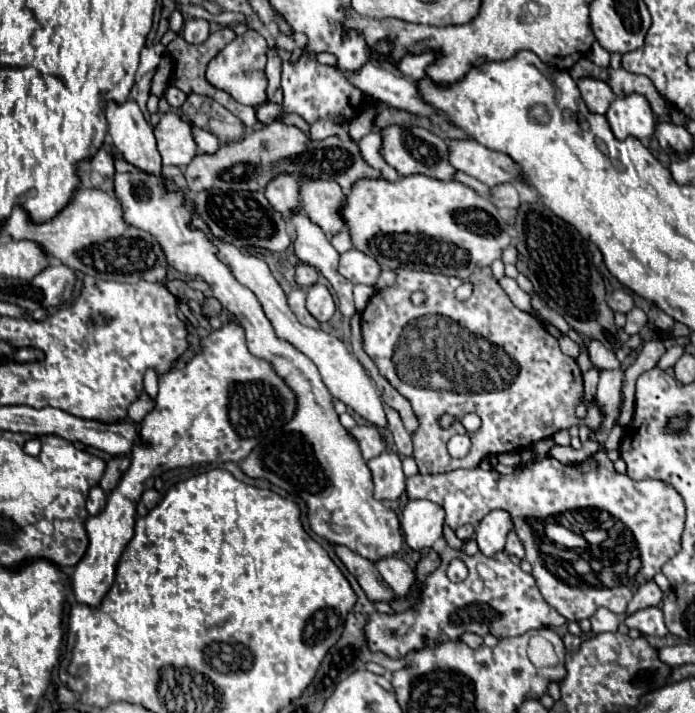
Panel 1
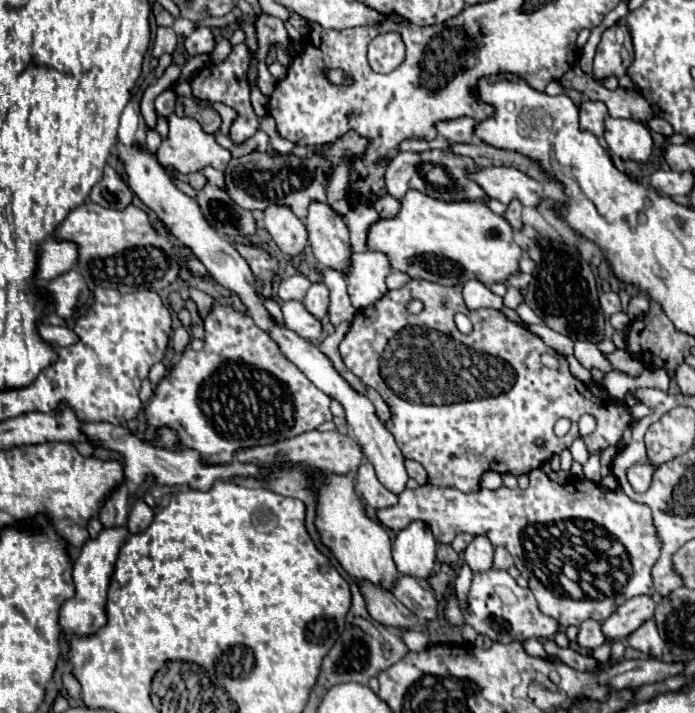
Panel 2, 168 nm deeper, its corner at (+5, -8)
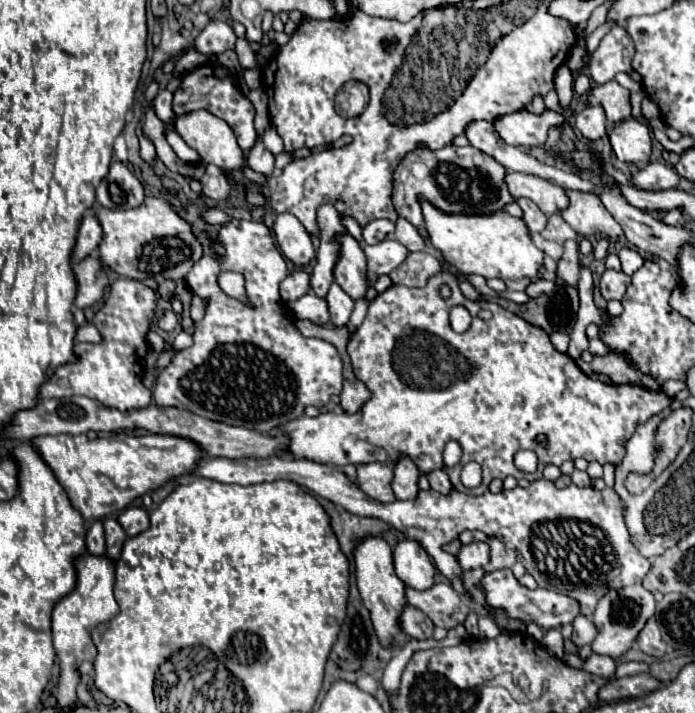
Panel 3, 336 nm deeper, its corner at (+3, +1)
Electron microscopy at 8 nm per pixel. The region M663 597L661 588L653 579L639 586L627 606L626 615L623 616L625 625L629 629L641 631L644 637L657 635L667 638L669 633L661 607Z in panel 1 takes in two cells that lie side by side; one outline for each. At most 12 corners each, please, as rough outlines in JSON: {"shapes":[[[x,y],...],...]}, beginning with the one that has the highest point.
{"shapes":[[[651,579],[639,586],[626,615],[660,607],[664,594]],[[662,607],[624,615],[629,629],[644,637],[669,636]]]}

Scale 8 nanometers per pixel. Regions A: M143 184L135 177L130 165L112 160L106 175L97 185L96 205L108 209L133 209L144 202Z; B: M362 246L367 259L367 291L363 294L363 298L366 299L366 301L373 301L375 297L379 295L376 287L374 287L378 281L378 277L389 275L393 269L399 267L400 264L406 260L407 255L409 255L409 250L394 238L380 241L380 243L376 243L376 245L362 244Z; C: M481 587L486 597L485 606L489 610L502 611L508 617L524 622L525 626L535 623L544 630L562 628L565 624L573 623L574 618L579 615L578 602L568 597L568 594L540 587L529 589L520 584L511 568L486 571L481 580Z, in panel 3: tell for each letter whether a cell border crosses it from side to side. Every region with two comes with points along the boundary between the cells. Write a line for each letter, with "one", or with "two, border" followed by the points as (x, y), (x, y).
A: one
B: one
C: one

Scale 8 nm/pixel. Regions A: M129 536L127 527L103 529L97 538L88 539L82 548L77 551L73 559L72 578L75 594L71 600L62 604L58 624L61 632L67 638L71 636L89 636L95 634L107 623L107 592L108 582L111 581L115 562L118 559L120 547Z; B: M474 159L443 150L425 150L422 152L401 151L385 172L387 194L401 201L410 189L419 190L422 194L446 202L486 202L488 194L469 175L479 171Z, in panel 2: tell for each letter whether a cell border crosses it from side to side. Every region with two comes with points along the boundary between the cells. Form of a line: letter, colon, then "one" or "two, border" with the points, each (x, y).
A: one
B: one

